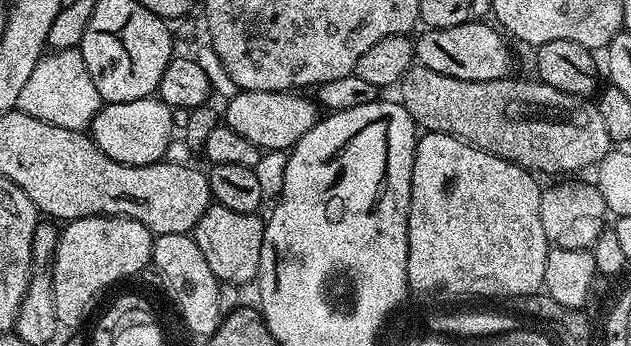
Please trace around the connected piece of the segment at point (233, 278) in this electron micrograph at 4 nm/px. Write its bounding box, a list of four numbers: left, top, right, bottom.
[194,204,265,287]

